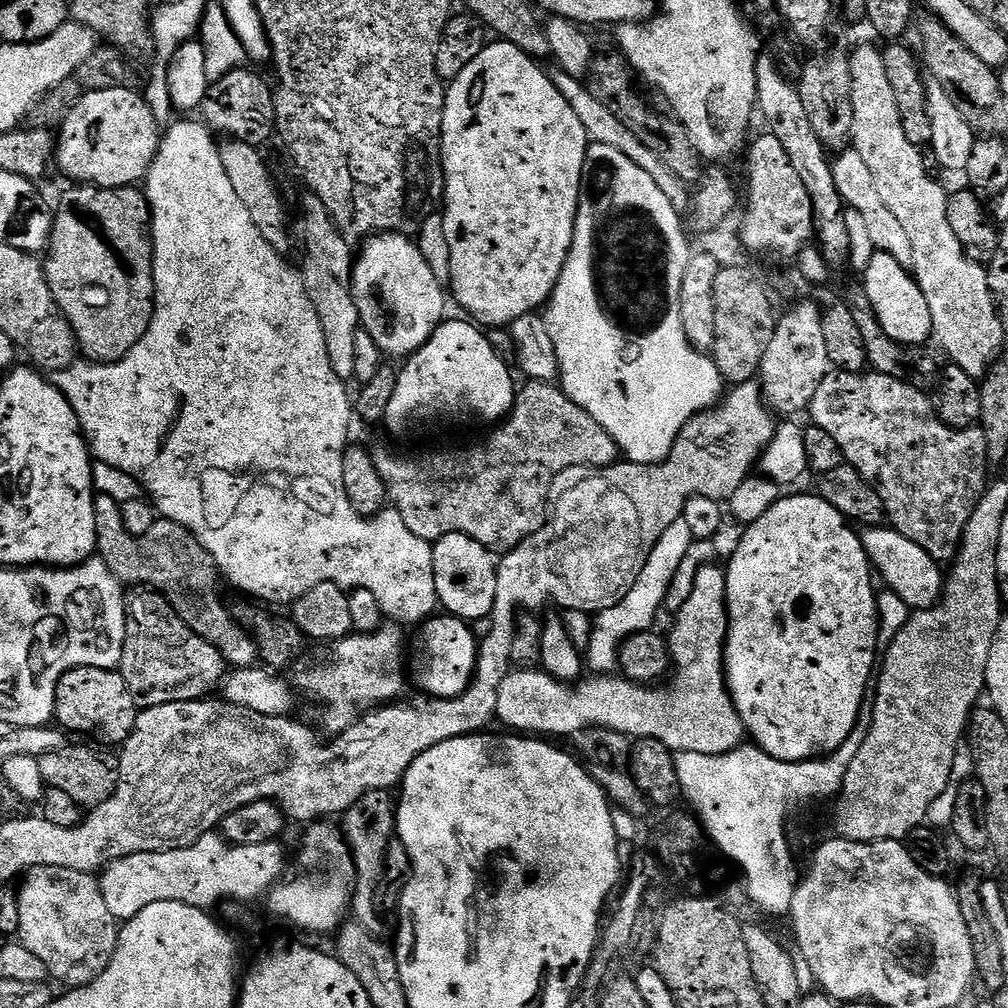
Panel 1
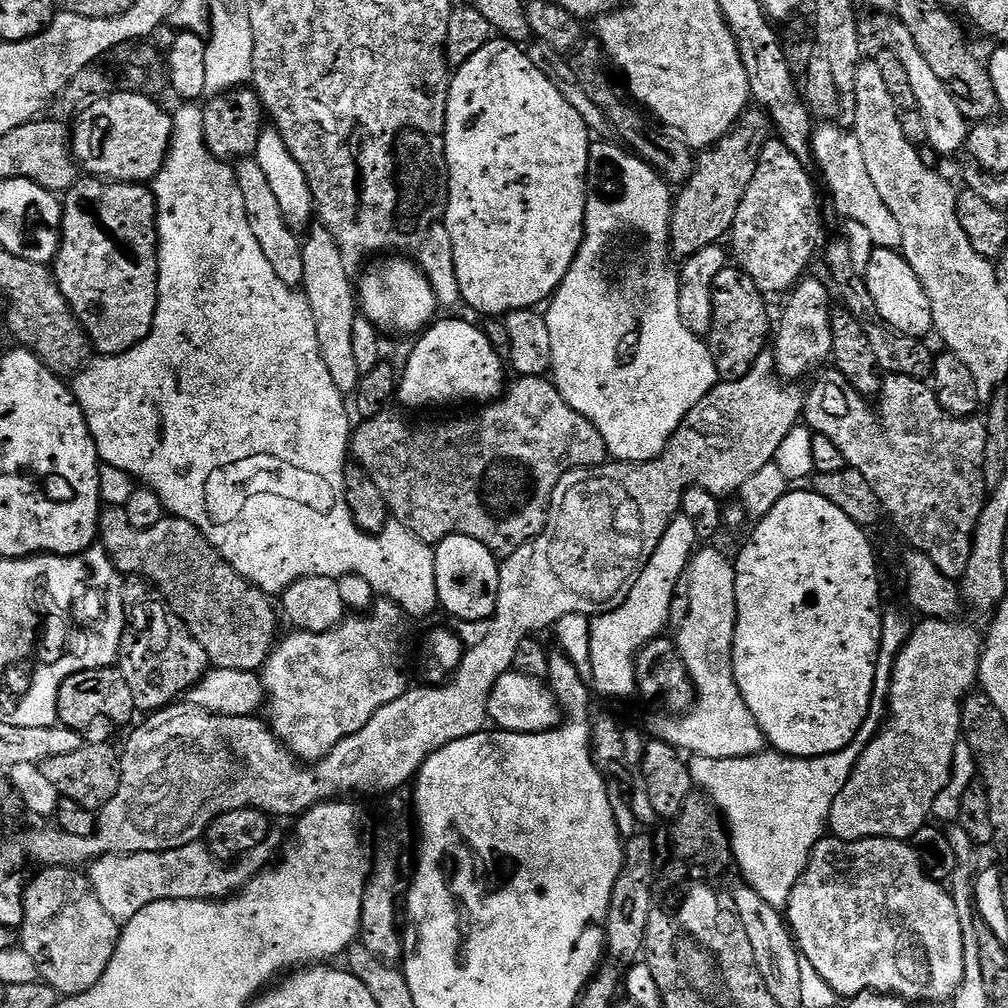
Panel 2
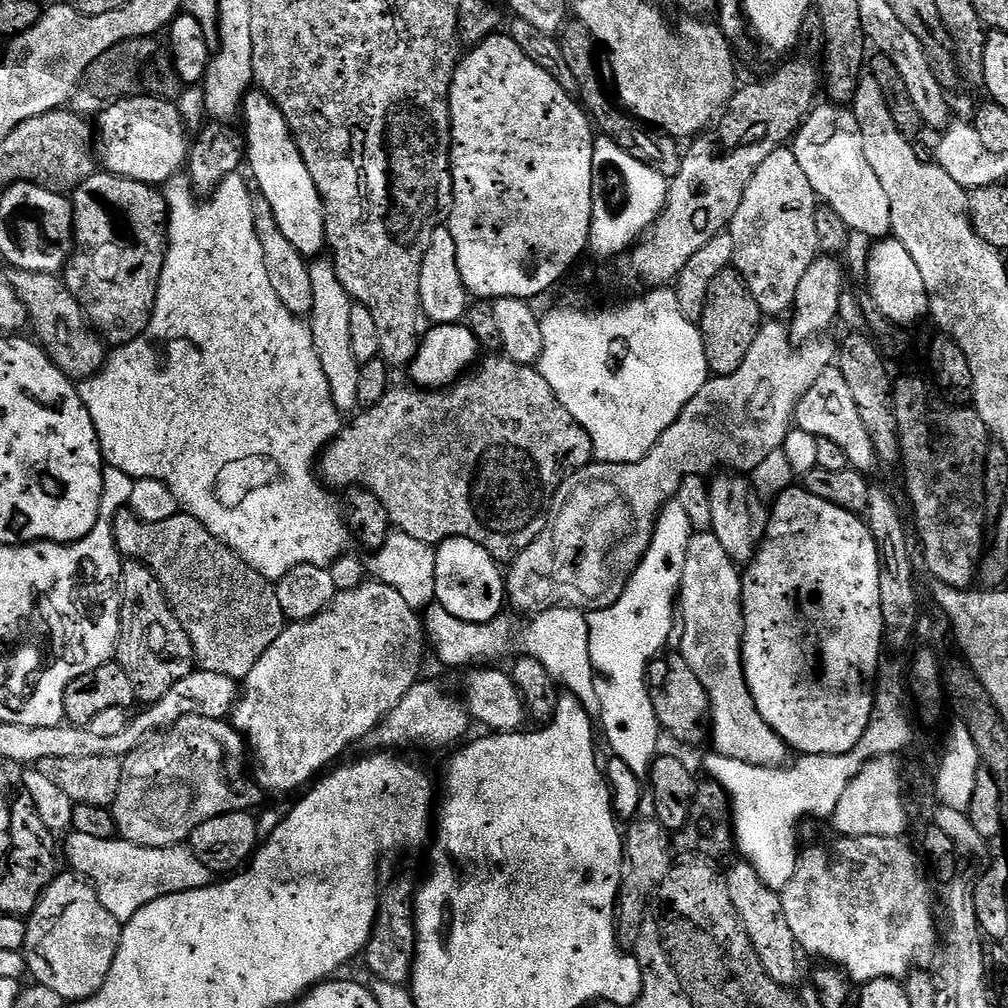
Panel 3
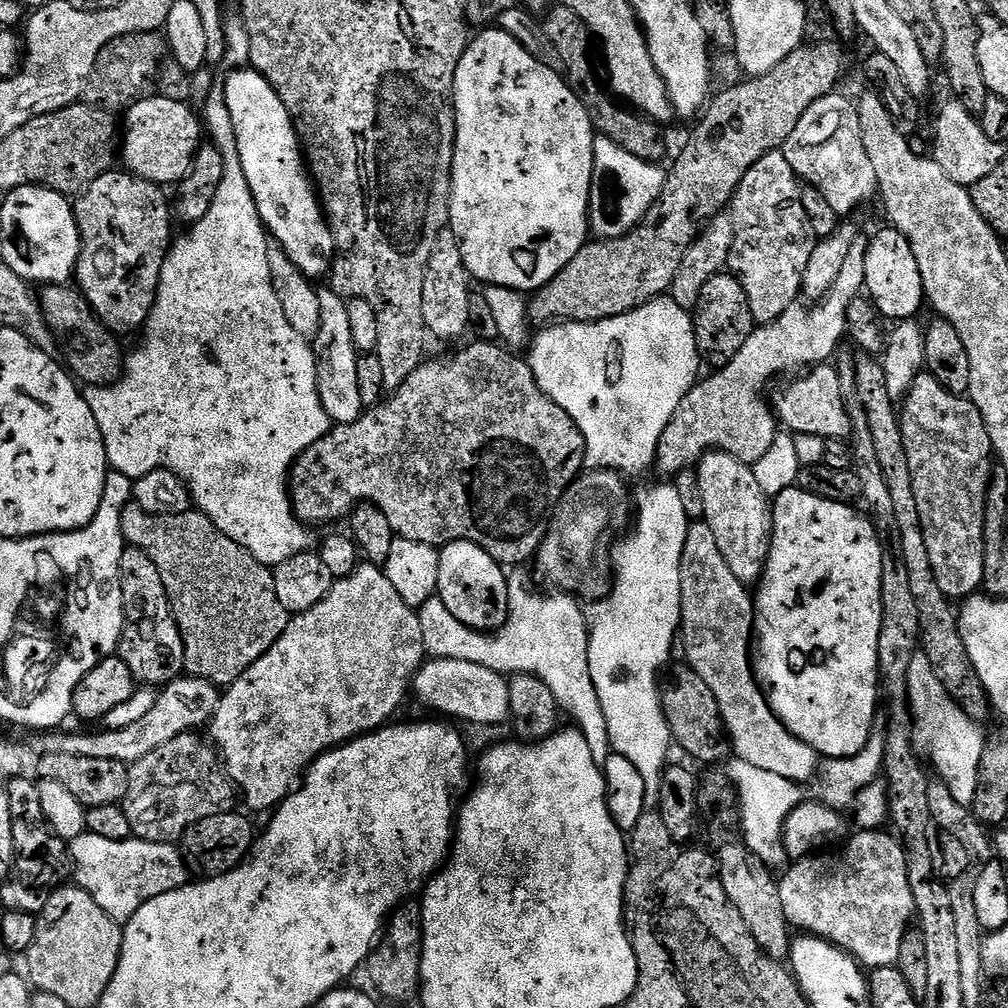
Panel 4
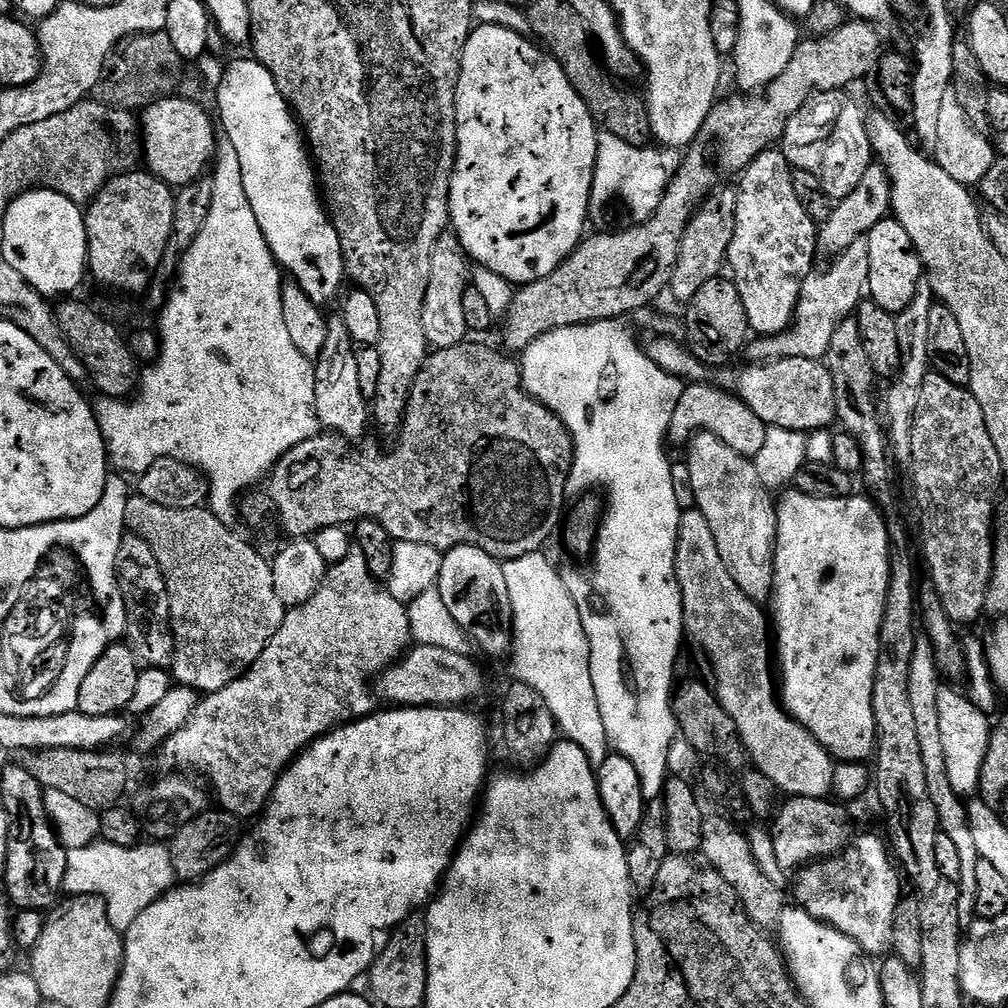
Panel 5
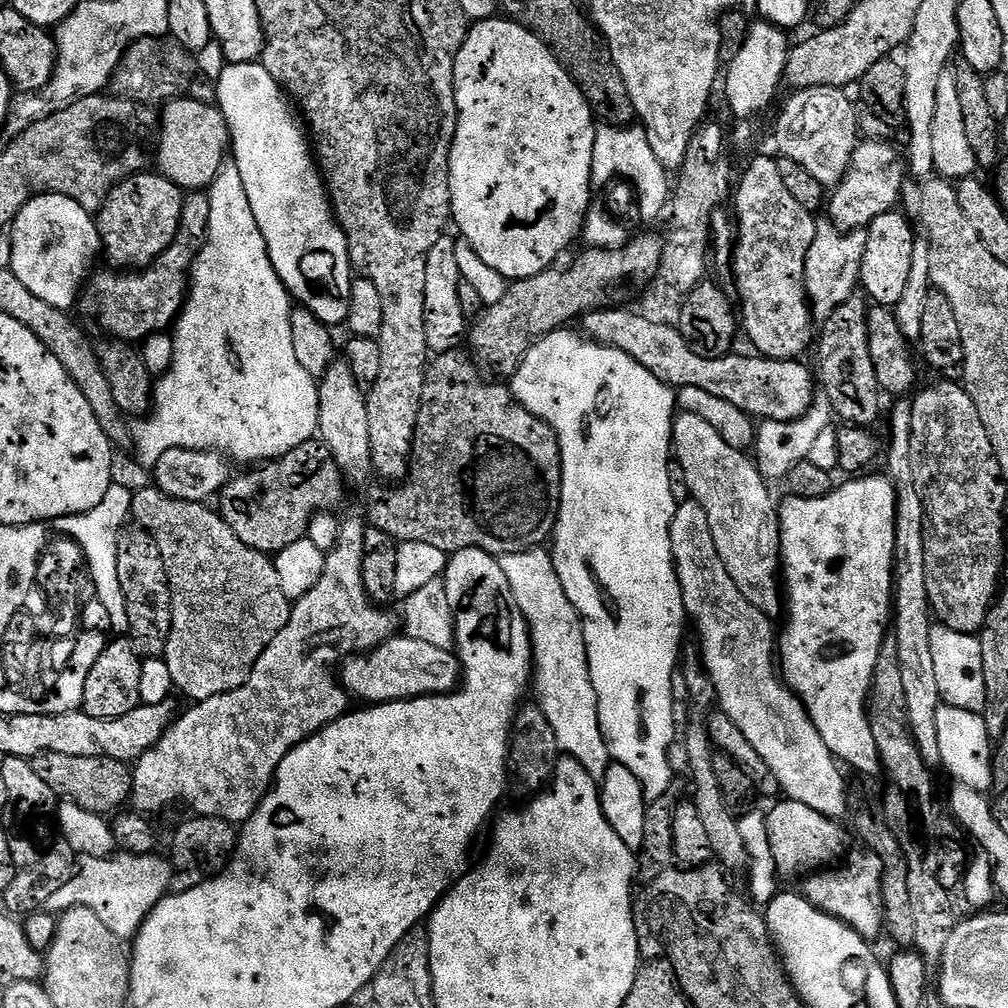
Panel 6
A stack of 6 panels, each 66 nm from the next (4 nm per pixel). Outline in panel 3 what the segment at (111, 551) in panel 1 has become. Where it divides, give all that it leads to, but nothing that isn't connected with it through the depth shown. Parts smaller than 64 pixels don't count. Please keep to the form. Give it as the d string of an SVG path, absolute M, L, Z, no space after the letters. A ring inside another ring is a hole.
M125 510L113 518L112 529L114 530L114 542L120 555L130 560L140 561L141 564L150 569L154 574L154 578L158 578L163 599L168 601L169 608L172 609L173 614L176 615L178 622L186 630L186 634L190 638L199 671L222 674L231 680L243 682L250 674L250 670L254 670L258 658L262 658L262 654L266 654L266 650L270 650L270 646L274 646L278 634L282 634L286 627L284 611L282 606L278 606L275 583L267 580L262 574L258 574L258 570L249 568L248 564L242 562L242 558L234 550L230 550L218 538L214 538L214 534L210 534L210 530L206 530L206 526L202 526L202 522L198 522L193 516L187 514L177 514L174 518L166 518L166 522L142 522L134 513Z

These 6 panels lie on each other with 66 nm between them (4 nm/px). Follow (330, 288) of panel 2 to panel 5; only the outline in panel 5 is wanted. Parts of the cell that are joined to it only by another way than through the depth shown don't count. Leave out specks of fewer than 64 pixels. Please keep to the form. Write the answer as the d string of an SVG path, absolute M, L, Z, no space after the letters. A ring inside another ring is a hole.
M329 319L326 346L322 348L322 354L314 362L314 367L316 369L314 402L321 429L338 436L345 436L349 442L363 441L368 424L370 428L370 404L362 394L358 383L356 348L343 320Z

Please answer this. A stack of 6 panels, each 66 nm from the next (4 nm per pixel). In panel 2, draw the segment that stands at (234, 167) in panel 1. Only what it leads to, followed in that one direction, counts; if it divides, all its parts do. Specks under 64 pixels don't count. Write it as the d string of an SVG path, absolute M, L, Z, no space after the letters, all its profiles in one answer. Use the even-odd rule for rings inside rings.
M241 158L235 161L236 181L238 190L242 190L242 203L246 205L246 218L250 222L250 230L254 238L258 238L258 246L262 246L262 254L266 254L270 266L274 266L274 274L282 278L282 282L289 288L296 290L304 283L302 274L302 250L304 245L301 237L288 225L286 218L282 218L282 210L270 191L270 182L262 168L254 158Z

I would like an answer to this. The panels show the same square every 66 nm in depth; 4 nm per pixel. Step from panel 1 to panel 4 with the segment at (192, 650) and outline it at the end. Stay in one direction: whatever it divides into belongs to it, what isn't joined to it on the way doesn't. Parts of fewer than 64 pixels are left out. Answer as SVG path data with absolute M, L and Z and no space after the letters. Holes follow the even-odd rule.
M125 547L119 563L124 607L124 632L121 634L119 656L130 666L130 674L137 685L163 686L177 680L184 672L184 636L172 616L172 606L158 574L158 566L150 562L146 550Z

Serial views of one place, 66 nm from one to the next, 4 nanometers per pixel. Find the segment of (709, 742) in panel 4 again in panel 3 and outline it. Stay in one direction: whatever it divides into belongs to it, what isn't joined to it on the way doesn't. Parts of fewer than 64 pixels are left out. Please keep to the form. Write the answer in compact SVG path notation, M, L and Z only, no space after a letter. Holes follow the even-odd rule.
M678 652L669 653L665 658L652 662L648 668L648 689L651 705L661 729L682 744L696 744L702 738L702 724L707 721L711 708L708 691L698 681L698 676L690 669L689 663Z

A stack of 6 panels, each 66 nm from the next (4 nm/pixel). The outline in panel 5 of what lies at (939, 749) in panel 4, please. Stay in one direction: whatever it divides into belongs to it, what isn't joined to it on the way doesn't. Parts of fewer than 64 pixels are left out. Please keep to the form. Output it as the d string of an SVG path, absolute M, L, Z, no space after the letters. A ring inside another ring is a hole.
M942 686L938 690L938 721L942 732L946 774L950 776L950 783L961 798L971 797L979 789L982 762L988 749L989 713L983 712L963 691L955 692L948 686Z

